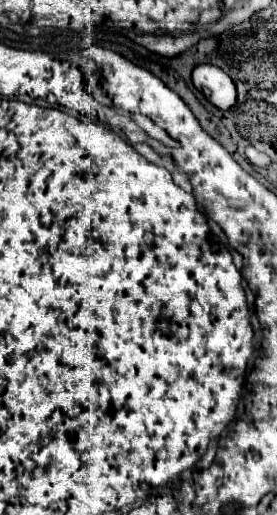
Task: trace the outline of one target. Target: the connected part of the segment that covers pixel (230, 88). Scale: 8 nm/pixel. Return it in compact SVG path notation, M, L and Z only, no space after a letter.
M202 63L194 69L192 81L194 81L194 87L202 91L214 107L228 111L230 107L236 105L236 87L220 67Z

